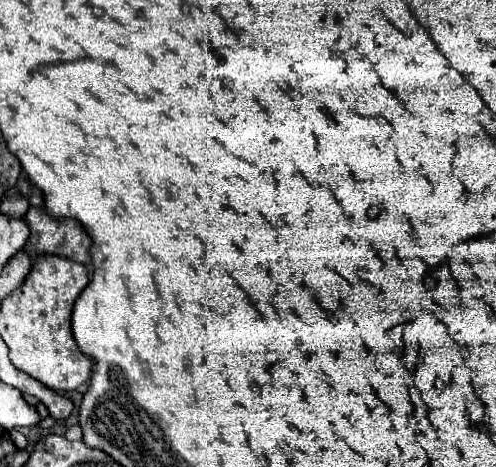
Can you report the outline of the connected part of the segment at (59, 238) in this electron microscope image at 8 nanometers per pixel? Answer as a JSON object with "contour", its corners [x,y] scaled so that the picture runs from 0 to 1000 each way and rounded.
{"contour":[[[60,443],[48,460],[60,482],[52,542],[121,546],[157,563],[181,563],[185,512],[173,490],[141,465],[105,465],[89,443]]]}

